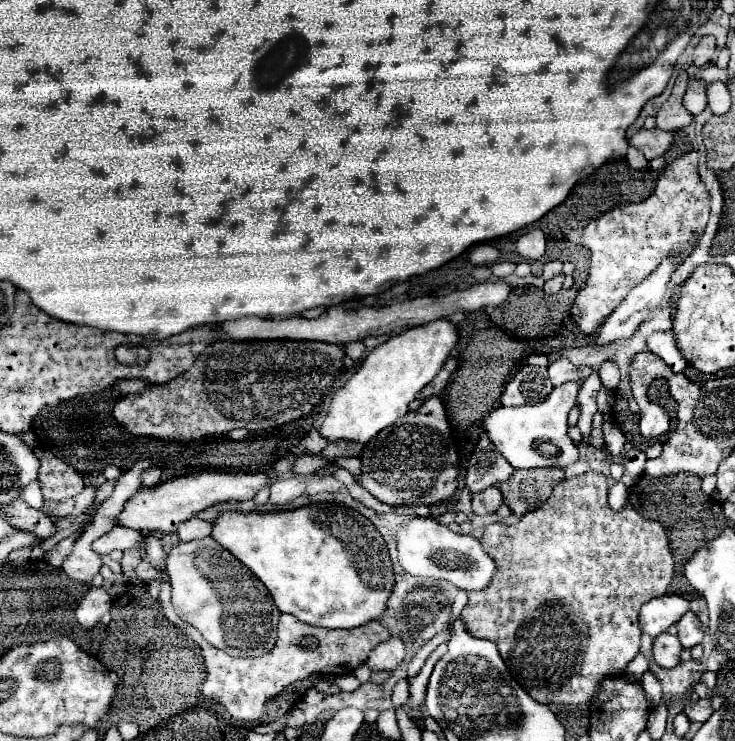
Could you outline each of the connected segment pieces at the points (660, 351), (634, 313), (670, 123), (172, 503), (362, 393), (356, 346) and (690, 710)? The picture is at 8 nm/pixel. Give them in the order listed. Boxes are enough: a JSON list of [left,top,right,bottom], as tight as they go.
[[646,330,686,372],[596,258,678,344],[656,74,688,130],[120,470,268,532],[318,320,456,444],[344,342,368,360],[684,698,714,722]]

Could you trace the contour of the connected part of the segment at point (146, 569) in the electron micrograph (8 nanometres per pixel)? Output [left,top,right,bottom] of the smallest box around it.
[135,560,162,580]

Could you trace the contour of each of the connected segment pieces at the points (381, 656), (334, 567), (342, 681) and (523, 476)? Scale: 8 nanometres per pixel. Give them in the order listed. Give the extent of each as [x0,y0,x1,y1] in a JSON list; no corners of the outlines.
[[366,638,406,670],[210,504,394,628],[338,674,362,692],[498,468,564,516]]

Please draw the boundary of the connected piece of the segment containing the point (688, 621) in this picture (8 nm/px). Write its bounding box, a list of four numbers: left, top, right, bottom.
[678,610,704,648]

